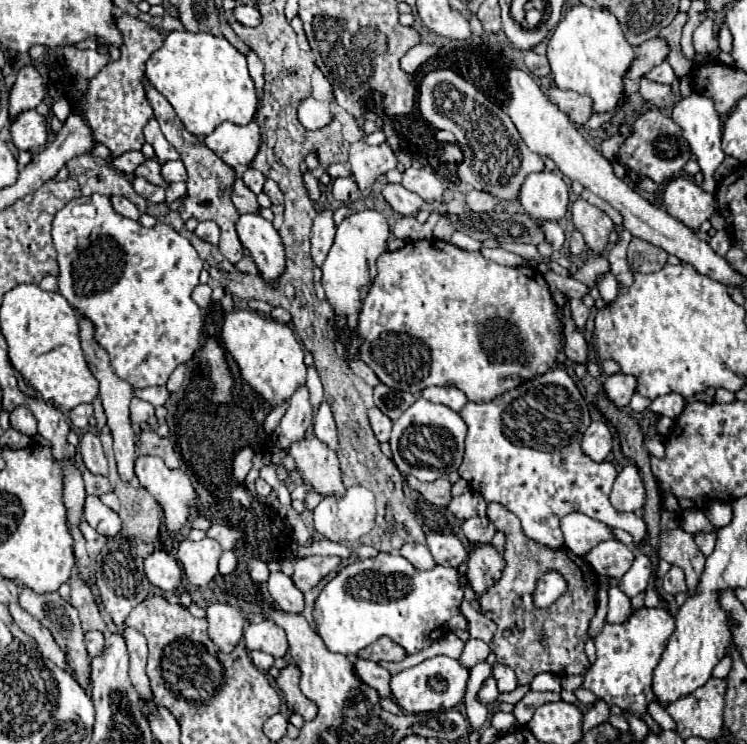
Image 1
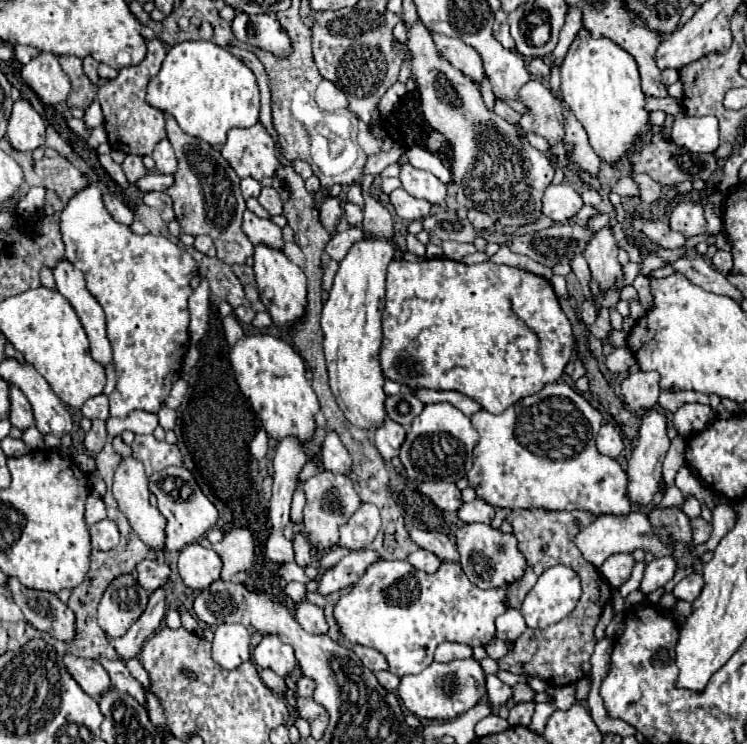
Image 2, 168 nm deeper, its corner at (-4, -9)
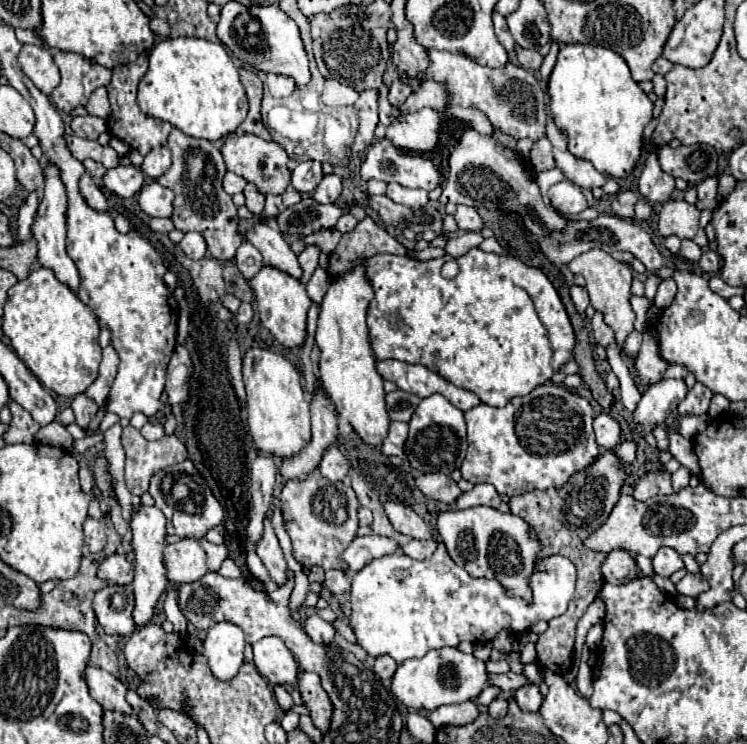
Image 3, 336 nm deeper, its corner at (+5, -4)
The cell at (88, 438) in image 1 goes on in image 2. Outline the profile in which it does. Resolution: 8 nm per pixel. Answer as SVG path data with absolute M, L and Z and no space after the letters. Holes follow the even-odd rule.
M93 420L91 430L85 436L85 448L89 454L97 454L107 442L107 432L105 432L105 420Z

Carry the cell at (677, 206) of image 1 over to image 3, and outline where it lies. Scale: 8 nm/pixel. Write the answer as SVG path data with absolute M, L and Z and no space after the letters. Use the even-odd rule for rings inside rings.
M666 201L658 215L658 231L662 237L676 235L680 239L692 239L694 233L694 205L686 201Z

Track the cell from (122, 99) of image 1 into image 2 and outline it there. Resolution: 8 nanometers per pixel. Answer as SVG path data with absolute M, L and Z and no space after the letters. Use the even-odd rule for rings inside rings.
M157 38L149 40L147 42L147 56L141 64L121 68L115 80L107 82L105 86L99 86L97 100L101 100L101 108L103 108L103 114L105 114L105 128L107 128L107 134L109 134L111 148L121 150L125 154L145 156L145 154L153 152L157 142L167 138L165 114L161 110L155 110L153 106L149 106L145 102L147 84L159 72L165 54L167 54L167 50L165 50L163 42L159 42Z

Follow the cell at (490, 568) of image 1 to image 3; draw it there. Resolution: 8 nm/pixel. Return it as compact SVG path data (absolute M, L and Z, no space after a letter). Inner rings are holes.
M472 507L464 511L440 513L436 529L452 561L466 569L472 577L496 579L508 589L508 595L520 595L528 601L532 599L528 577L534 571L534 557L540 549L540 543L528 529L526 521L512 513L500 513L498 509Z

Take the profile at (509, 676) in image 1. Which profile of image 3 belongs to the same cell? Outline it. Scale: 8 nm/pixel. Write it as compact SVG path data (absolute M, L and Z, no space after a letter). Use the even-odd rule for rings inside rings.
M524 685L514 693L514 699L522 711L538 711L542 705L542 695L536 685Z

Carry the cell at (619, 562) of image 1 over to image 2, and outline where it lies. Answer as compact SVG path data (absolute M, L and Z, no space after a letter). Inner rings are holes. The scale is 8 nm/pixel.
M613 554L611 558L607 558L603 562L599 572L613 588L619 588L621 584L625 584L629 580L633 564L635 564L635 560L631 554Z

